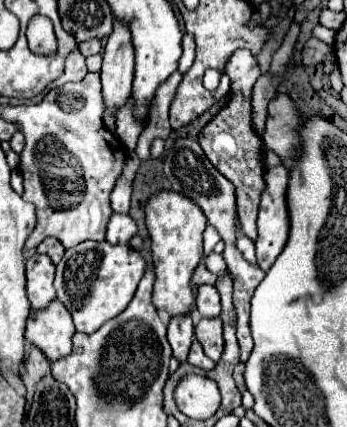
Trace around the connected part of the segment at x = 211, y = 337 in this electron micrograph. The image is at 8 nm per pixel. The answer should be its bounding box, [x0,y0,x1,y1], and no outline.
[195,318,223,360]

